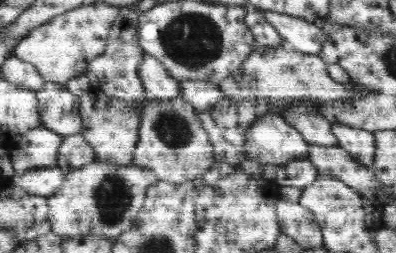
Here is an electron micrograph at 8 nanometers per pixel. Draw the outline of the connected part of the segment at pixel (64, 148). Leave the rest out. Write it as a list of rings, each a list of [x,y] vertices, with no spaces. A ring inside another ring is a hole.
[[[79,132],[75,135],[63,136],[63,141],[59,145],[59,157],[57,157],[55,165],[63,170],[63,174],[67,175],[71,170],[96,160],[93,146]]]

